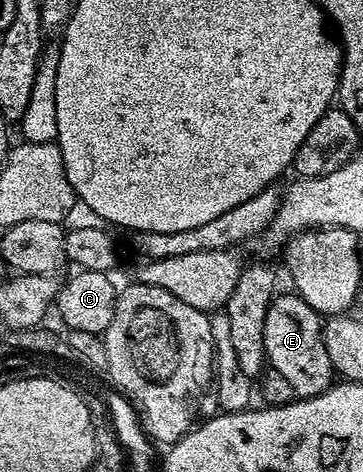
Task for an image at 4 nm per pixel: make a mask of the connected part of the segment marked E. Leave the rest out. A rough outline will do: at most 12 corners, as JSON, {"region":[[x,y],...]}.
{"region":[[277,294],[263,327],[268,367],[298,397],[334,383],[322,317]]}

